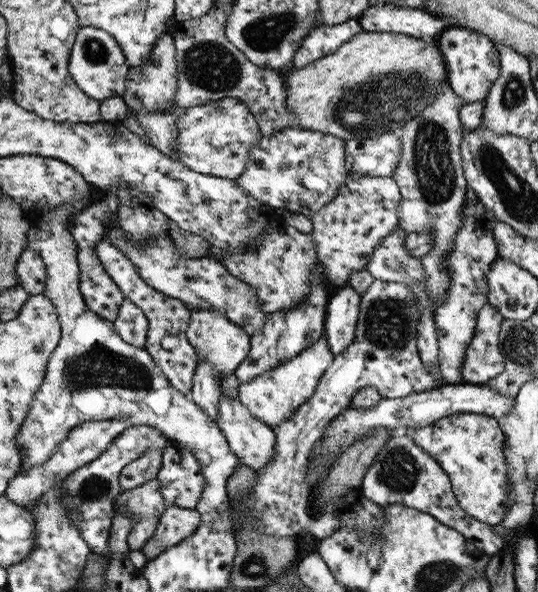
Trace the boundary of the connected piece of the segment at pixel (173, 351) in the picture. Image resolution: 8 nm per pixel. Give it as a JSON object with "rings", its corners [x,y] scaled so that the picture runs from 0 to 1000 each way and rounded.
{"rings":[[[186,407],[173,426],[191,444],[197,461],[225,488],[230,500],[258,519],[275,534],[275,571],[268,590],[288,605],[292,618],[310,633],[323,654],[348,669],[357,662],[357,639],[370,613],[362,588],[346,569],[346,557],[353,544],[351,522],[325,503],[277,483],[260,466],[255,451],[217,419],[210,419],[203,407]]]}

